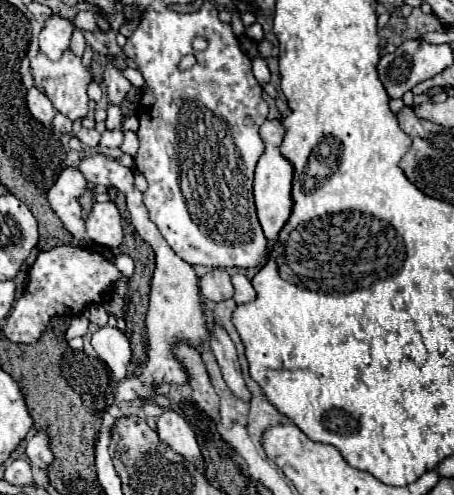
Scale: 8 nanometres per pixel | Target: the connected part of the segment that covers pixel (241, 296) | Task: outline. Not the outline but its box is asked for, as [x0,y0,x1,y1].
[231,273,257,305]

